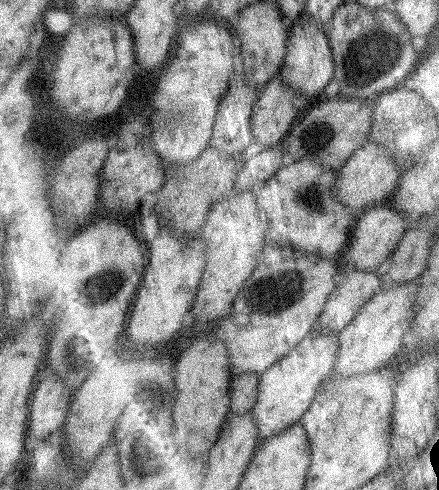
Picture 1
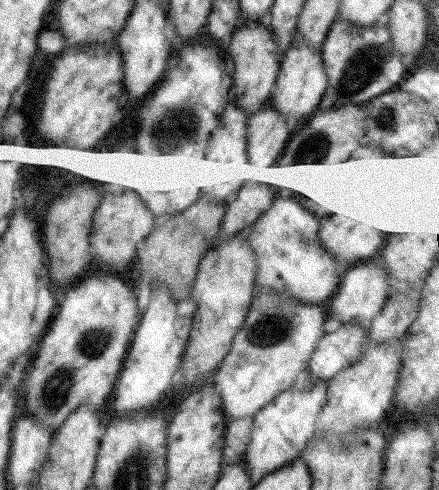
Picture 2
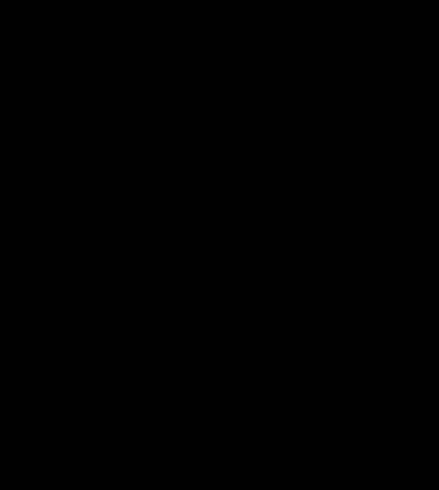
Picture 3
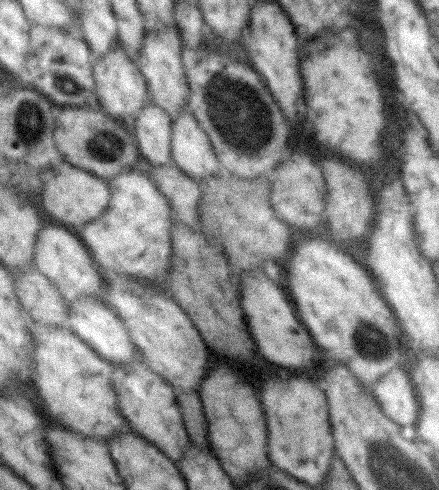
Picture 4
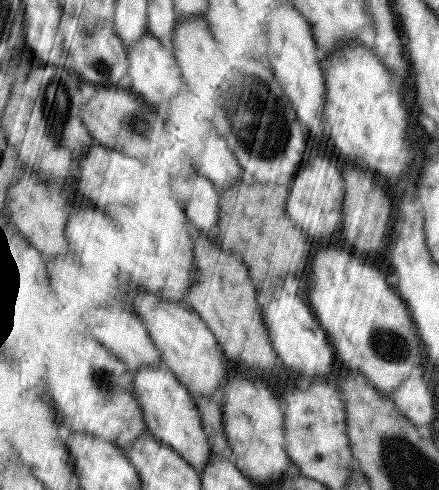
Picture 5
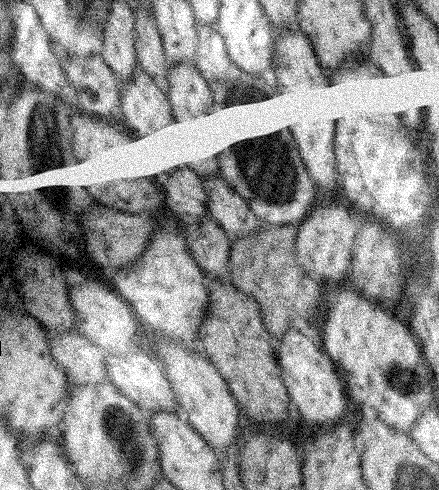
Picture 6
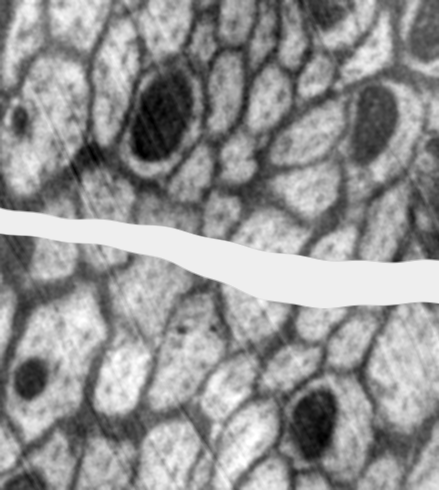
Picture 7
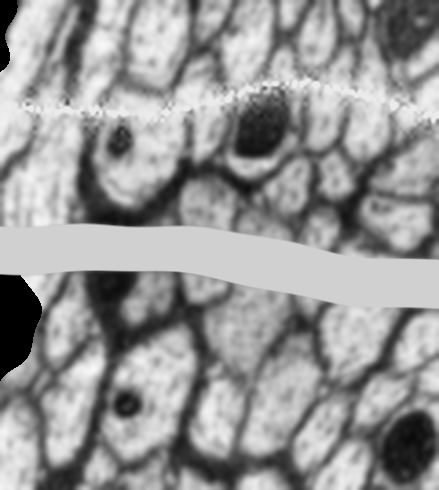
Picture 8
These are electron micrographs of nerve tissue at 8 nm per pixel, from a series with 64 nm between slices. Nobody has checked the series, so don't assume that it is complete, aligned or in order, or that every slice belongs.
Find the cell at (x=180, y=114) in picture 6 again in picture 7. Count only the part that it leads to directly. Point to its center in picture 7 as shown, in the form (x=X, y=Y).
(x=227, y=80)

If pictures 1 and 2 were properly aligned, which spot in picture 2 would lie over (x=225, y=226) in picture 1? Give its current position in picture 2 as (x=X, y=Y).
(x=219, y=262)

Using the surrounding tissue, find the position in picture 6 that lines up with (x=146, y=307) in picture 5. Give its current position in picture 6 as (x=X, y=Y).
(x=154, y=338)

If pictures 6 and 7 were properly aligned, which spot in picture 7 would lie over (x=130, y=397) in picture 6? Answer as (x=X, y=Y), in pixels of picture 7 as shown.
(x=307, y=375)

